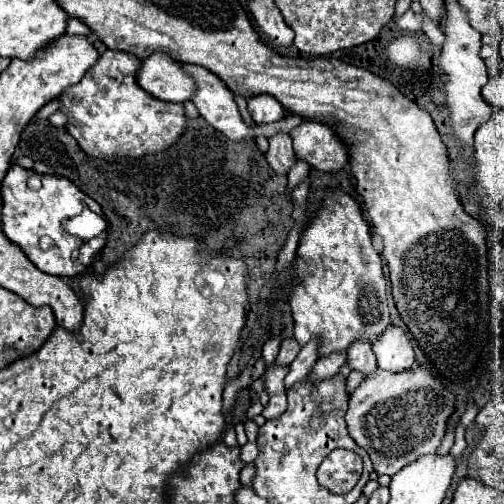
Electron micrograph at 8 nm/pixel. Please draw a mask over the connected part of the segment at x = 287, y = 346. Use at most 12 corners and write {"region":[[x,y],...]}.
{"region":[[296,339],[282,341],[274,363],[290,365],[300,351]]}

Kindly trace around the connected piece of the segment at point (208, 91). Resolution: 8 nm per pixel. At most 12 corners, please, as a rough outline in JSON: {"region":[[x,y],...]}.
{"region":[[180,65],[194,77],[192,103],[232,141],[276,134],[278,122],[242,121],[230,91],[200,65]]}

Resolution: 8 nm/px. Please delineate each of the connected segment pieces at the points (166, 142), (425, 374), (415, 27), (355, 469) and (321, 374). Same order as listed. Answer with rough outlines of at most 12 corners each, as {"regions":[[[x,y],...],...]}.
{"regions":[[[100,55],[58,97],[88,155],[142,157],[186,129],[182,103],[138,87],[138,59]],[[378,369],[350,437],[394,475],[434,453],[454,395],[428,369]],[[406,11],[396,25],[410,33],[422,33],[424,15]],[[334,449],[318,469],[318,481],[336,494],[350,491],[362,459]],[[330,355],[316,361],[310,381],[320,383],[334,377],[346,355]]]}

